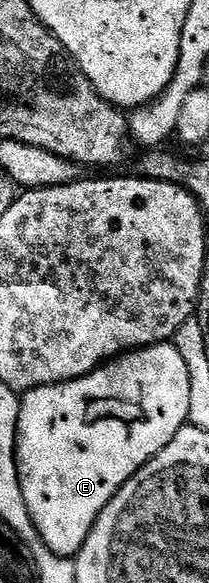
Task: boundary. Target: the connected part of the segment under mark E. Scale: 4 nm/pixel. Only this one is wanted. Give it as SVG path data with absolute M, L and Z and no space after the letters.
M171 341L159 342L153 346L142 346L139 350L129 350L119 358L111 359L92 371L91 374L75 378L69 382L55 382L53 386L39 386L27 391L20 399L20 415L18 416L18 428L16 429L16 463L18 464L18 476L22 496L26 500L28 515L40 534L40 541L46 544L56 554L63 558L72 558L80 553L90 536L92 526L98 520L98 516L110 504L110 500L119 490L125 486L150 461L170 440L174 440L177 432L188 422L190 412L190 372L186 368L186 360L182 360L182 354Z

